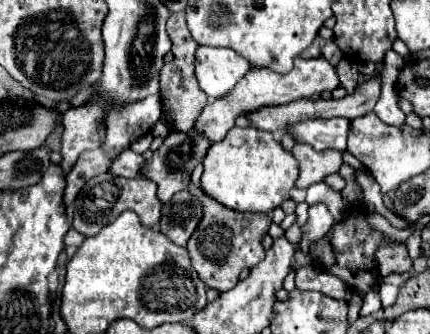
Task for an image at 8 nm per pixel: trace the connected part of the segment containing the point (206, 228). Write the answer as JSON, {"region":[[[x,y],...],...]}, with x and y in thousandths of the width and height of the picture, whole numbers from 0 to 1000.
{"region":[[[449,545],[440,551],[440,575],[472,611],[467,671],[453,683],[449,707],[435,725],[444,796],[486,862],[528,874],[556,844],[556,820],[565,814],[565,802],[588,802],[616,772],[616,743],[607,719],[621,701],[635,659],[626,641],[579,641],[579,635],[537,629],[509,611],[505,599],[486,593]]]}

